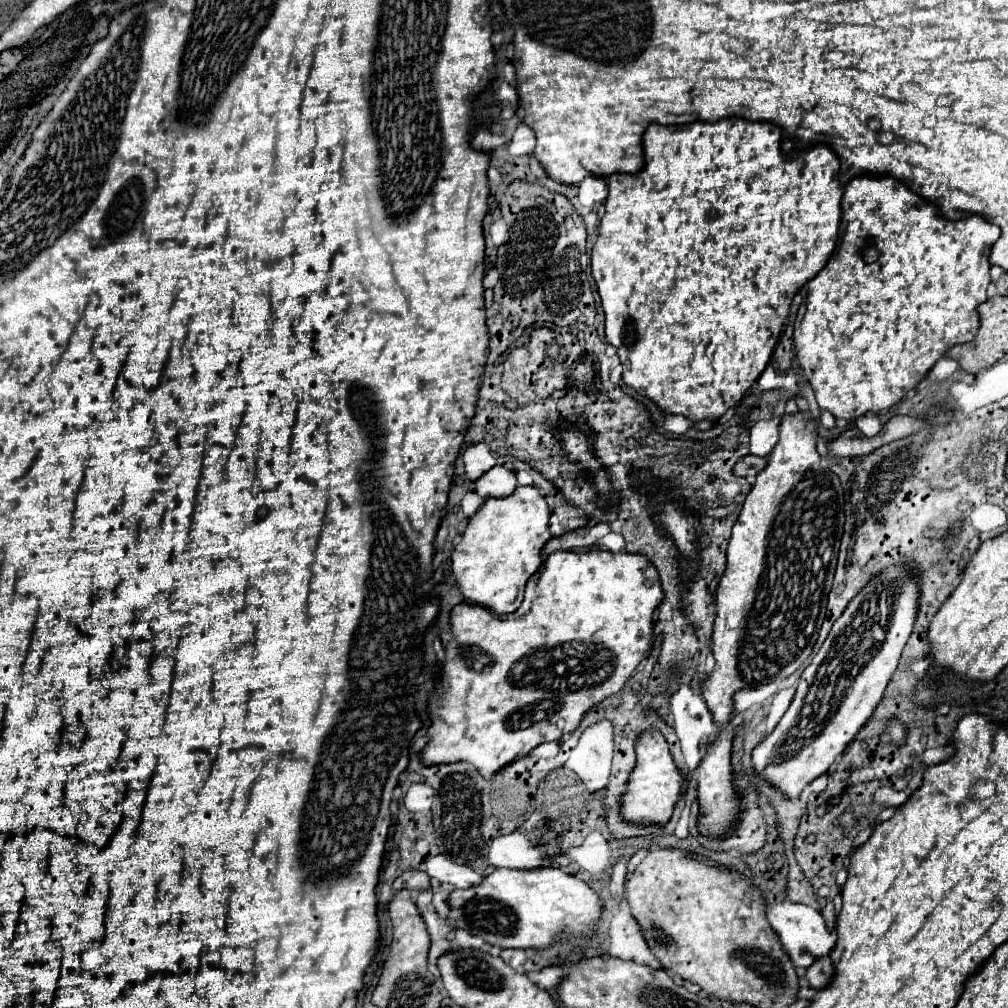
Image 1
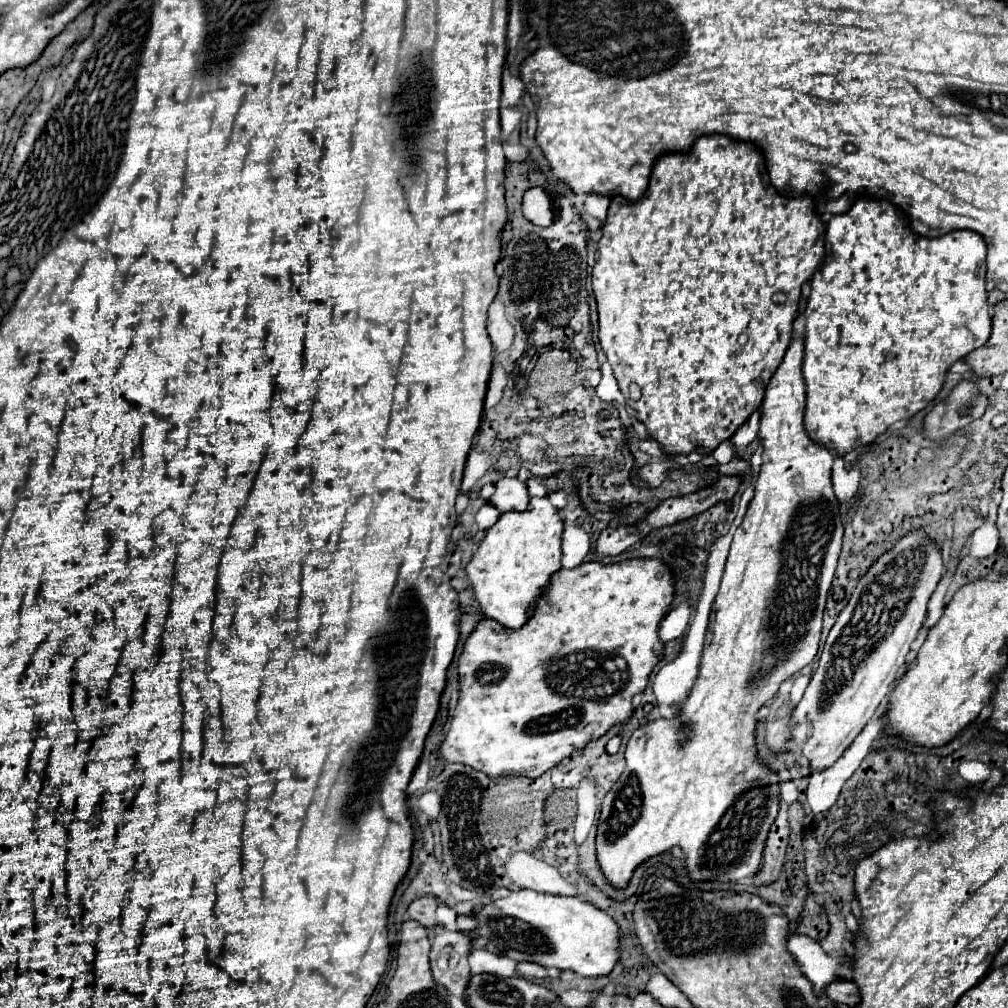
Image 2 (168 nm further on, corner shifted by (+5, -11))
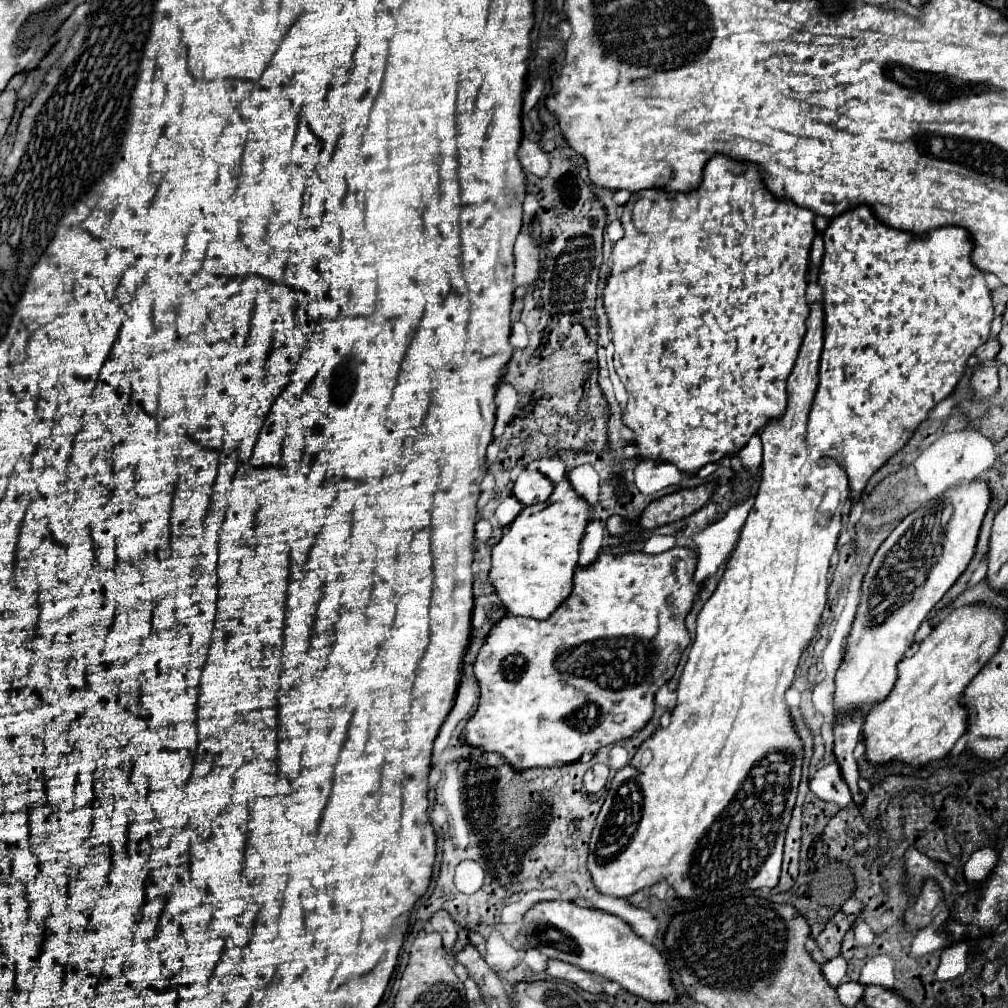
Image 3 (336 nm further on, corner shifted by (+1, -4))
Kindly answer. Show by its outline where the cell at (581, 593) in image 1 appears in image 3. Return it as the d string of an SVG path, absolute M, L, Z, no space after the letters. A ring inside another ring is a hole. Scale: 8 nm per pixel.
M681 547L669 549L669 551L659 553L659 555L647 555L647 553L635 551L635 553L625 553L621 557L615 557L609 553L601 553L599 559L595 563L591 563L589 567L577 567L575 569L571 595L555 609L555 613L551 613L549 619L537 621L537 619L523 619L523 617L505 615L501 621L497 621L491 627L491 631L487 633L485 643L479 649L477 659L473 663L473 673L475 673L475 679L479 683L481 697L479 697L479 705L477 705L475 715L467 721L467 725L461 733L461 741L465 741L471 747L477 747L477 749L499 753L515 769L531 769L531 767L555 767L555 765L573 763L585 751L595 753L603 745L631 737L635 731L643 729L645 723L653 717L655 693L659 691L659 687L663 683L667 683L673 677L675 667L679 663L679 657L681 657L683 649L689 645L689 633L685 629L685 615L689 613L693 599L699 593L699 585L693 583L695 563L697 563L695 553L689 549L681 549Z

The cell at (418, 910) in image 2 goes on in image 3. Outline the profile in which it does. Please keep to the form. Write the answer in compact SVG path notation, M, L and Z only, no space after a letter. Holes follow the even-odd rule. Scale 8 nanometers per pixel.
M439 909L431 915L431 919L425 923L427 931L437 931L443 937L443 945L445 947L453 947L455 939L457 939L457 929L459 925L449 917L449 913L445 909Z

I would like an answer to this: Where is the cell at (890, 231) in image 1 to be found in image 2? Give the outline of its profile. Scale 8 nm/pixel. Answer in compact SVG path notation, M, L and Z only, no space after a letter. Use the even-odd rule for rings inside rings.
M857 198L849 212L833 216L827 222L825 232L825 258L821 268L811 278L811 296L805 308L805 360L803 360L803 376L807 382L807 410L805 410L805 430L809 438L827 448L835 448L837 456L845 456L861 446L873 444L891 424L901 418L911 418L921 412L941 390L945 382L947 370L969 352L979 348L989 340L991 334L991 310L987 304L987 290L985 290L985 254L987 246L985 240L971 230L953 230L949 236L939 240L927 240L917 236L903 212L899 212L891 202L885 200L871 200L871 198Z

